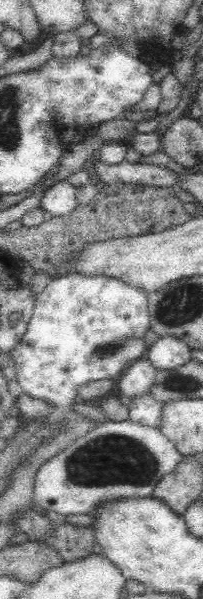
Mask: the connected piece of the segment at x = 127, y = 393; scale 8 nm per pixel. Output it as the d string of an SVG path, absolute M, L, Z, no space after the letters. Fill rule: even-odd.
M146 357L139 359L131 363L131 367L127 367L127 371L117 379L118 390L123 393L128 402L143 395L151 395L155 377L157 377L157 371L149 359Z

